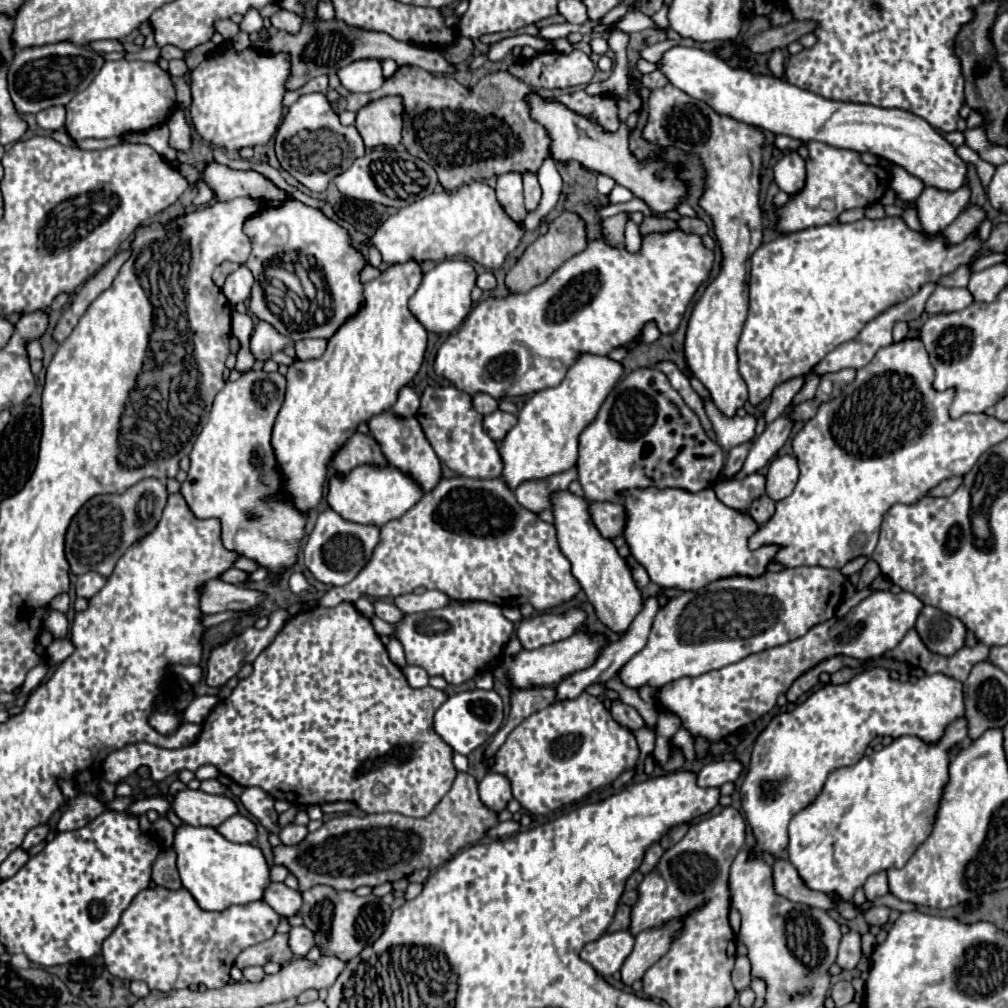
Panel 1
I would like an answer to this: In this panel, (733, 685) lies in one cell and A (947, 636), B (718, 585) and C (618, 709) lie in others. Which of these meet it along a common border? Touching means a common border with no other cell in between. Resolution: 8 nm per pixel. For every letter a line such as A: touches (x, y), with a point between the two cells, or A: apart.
A: touches (918, 615)
B: touches (748, 655)
C: apart

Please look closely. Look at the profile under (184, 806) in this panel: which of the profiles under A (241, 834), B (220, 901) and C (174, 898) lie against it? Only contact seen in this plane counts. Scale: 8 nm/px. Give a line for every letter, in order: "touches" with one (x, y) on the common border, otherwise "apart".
A: touches (225, 819)
B: touches (198, 826)
C: apart

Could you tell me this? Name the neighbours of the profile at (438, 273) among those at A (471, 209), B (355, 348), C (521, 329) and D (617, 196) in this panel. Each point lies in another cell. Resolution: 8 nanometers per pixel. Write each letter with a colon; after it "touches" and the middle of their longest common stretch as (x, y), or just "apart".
A: touches (456, 257)
B: touches (411, 310)
C: touches (461, 324)
D: apart

